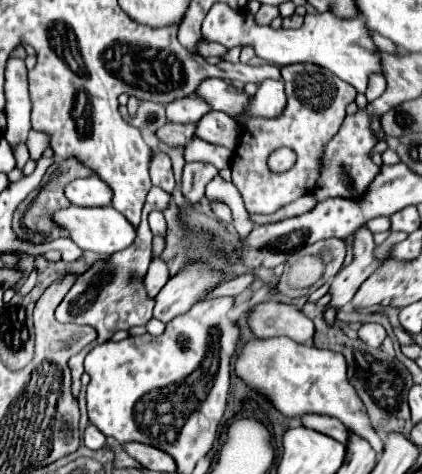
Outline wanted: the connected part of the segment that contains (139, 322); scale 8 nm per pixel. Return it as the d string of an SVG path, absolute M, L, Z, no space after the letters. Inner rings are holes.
M150 188L142 209L141 222L136 229L137 233L140 233L140 229L142 229L142 240L136 240L130 250L114 254L110 260L100 260L100 262L92 264L92 268L88 268L84 274L78 276L72 290L66 294L66 298L56 308L58 322L74 322L76 320L76 324L88 324L88 326L94 326L98 330L98 338L92 342L92 346L86 346L80 354L72 356L68 362L72 376L74 376L74 396L78 396L78 390L80 390L80 376L84 372L84 368L82 368L84 356L96 346L96 342L110 340L116 330L128 330L132 326L144 326L152 318L152 310L154 310L156 300L150 298L146 288L144 288L144 276L146 276L148 264L152 260L152 248L150 248L152 234L148 228L148 214L152 210L166 210L170 200L172 200L172 196L168 192L164 192L162 188ZM112 312L118 314L114 330L106 328L106 316Z

